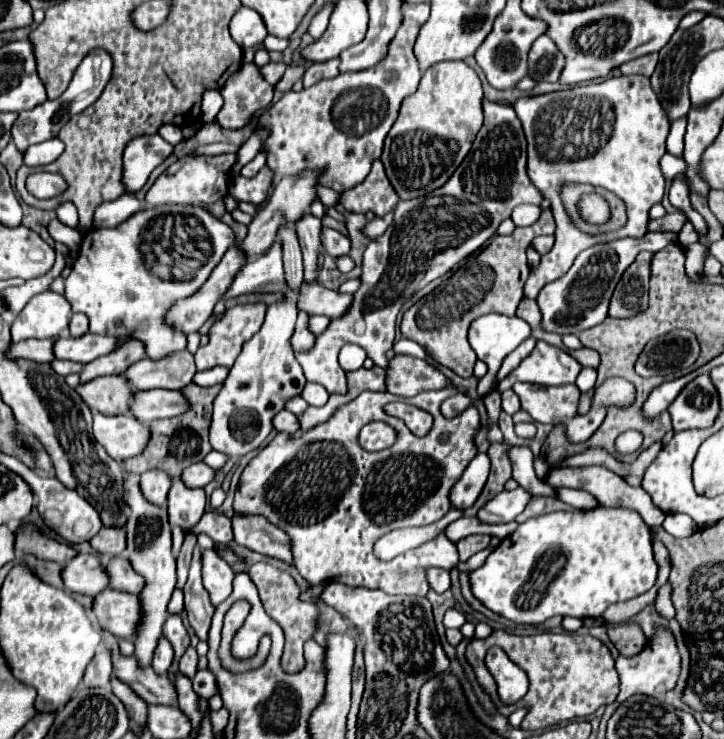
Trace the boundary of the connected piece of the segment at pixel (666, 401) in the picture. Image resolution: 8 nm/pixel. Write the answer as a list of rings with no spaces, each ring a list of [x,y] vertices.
[[[679,378],[659,384],[657,388],[651,390],[651,394],[647,396],[647,400],[643,402],[643,406],[641,406],[643,416],[647,420],[655,420],[661,412],[667,410],[667,406],[675,400],[677,394],[679,394]]]

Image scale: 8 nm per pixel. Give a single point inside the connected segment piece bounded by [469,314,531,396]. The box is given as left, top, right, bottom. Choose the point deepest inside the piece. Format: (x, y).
(492, 337)

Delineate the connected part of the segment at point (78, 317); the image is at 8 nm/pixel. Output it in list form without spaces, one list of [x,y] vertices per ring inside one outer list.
[[[75,312],[75,314],[71,316],[71,324],[69,324],[71,336],[81,336],[81,334],[85,334],[87,330],[89,330],[89,328],[87,328],[87,316]]]

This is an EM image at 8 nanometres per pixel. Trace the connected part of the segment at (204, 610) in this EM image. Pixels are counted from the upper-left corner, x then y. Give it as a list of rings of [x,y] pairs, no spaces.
[[[195,546],[193,552],[193,562],[189,568],[189,578],[187,584],[183,586],[185,592],[185,610],[191,628],[195,630],[199,640],[207,640],[207,632],[211,626],[211,616],[213,616],[213,604],[209,602],[209,594],[205,592],[201,584],[201,550]]]

